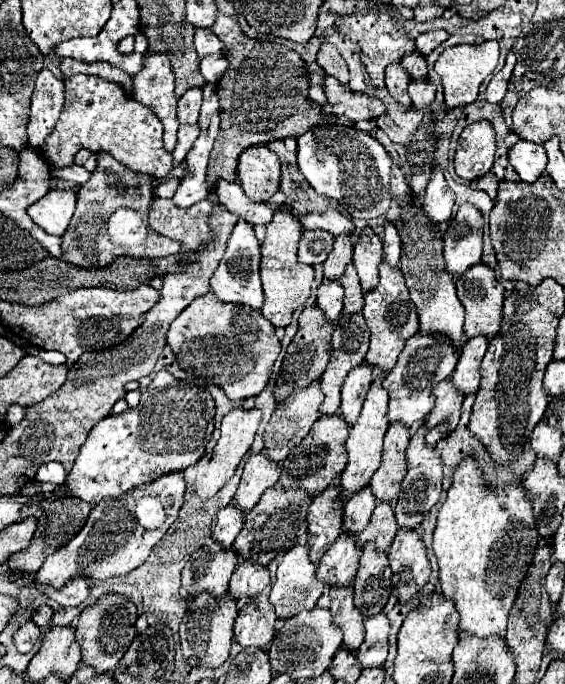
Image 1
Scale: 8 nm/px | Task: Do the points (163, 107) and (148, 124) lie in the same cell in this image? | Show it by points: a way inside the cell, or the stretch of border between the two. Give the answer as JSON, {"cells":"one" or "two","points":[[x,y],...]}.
{"cells":"two","points":[[134,99],[148,106],[149,110],[152,110],[153,114],[156,114],[157,118],[160,119],[161,126],[163,126],[163,142],[165,147]]}

